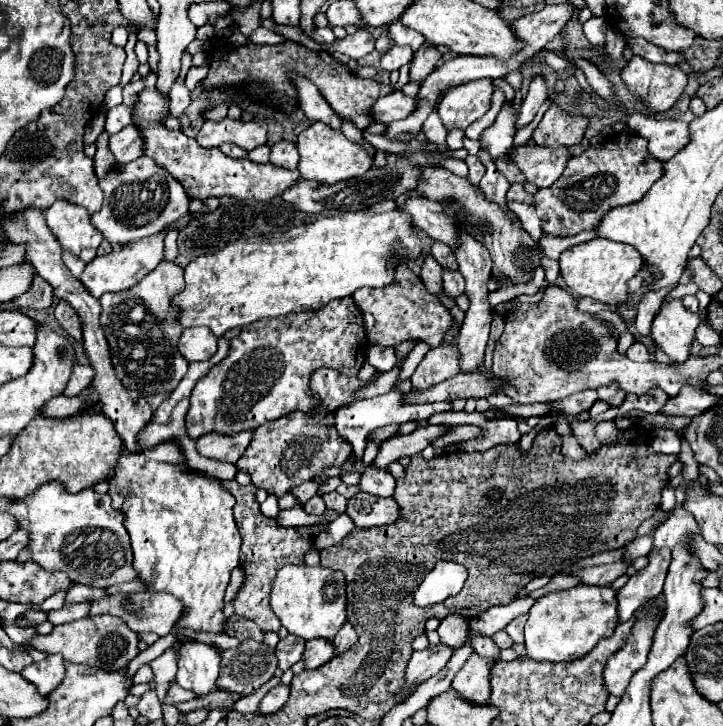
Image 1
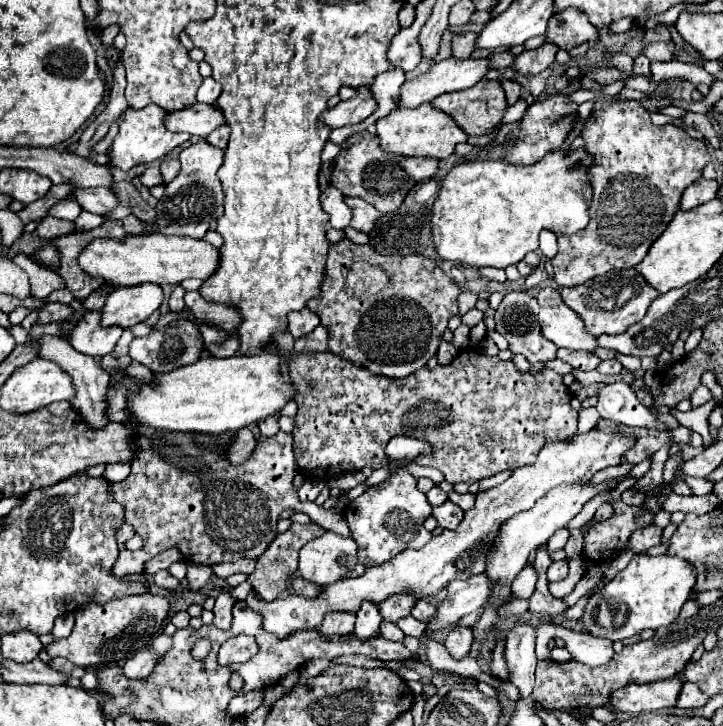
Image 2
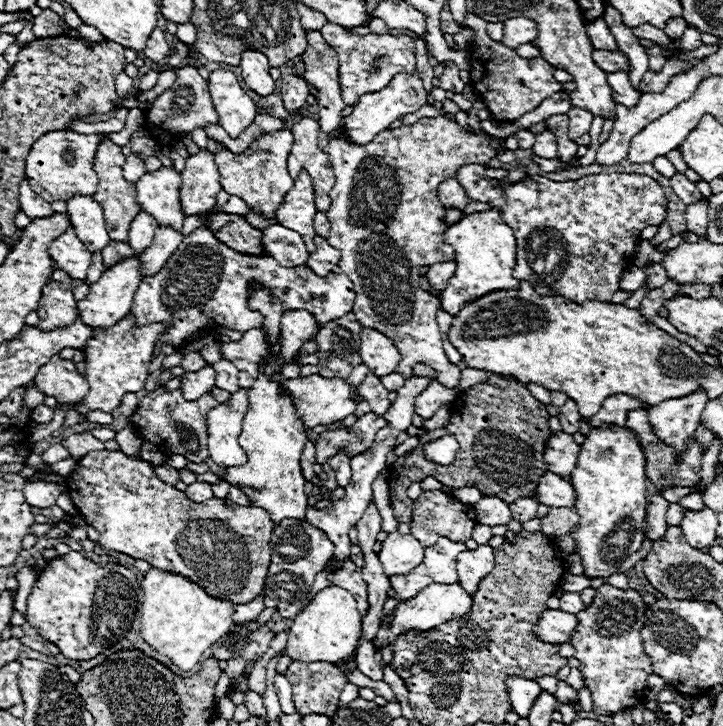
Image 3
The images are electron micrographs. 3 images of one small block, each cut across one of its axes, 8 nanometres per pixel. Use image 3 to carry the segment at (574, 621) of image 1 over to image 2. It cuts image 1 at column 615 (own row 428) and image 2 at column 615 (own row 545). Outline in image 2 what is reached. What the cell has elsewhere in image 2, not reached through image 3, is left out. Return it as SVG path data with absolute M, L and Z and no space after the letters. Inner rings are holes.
M636 554L632 562L620 574L616 574L616 578L612 578L600 592L588 598L580 622L588 634L608 638L612 642L632 638L646 628L656 630L660 626L668 626L676 620L682 604L690 598L694 582L696 582L696 570L686 560L666 554L656 558ZM598 618L606 626L600 626Z

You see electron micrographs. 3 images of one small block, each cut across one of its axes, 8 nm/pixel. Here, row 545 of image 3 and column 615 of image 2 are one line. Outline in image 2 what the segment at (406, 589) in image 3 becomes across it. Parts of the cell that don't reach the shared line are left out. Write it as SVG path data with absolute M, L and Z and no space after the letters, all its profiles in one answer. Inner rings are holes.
M590 430L586 434L574 436L572 442L544 444L532 466L522 466L514 470L512 476L500 486L486 492L478 492L476 506L464 514L460 526L456 530L444 530L440 536L434 536L420 550L402 552L400 556L394 556L386 564L366 568L366 572L358 578L340 580L340 584L332 584L332 588L326 588L322 594L318 594L312 600L290 594L286 598L266 602L256 592L250 592L246 604L256 614L262 616L264 630L276 634L282 640L296 630L318 630L328 612L356 612L356 608L360 608L362 602L378 604L394 594L410 594L412 598L418 600L434 598L442 588L448 586L450 580L456 578L464 580L472 574L484 572L486 552L490 550L494 536L506 518L532 508L532 504L536 504L538 498L546 496L552 488L560 484L588 482L590 476L596 474L598 470L620 464L620 456L624 454L624 450L630 448L632 442L634 442L632 436L616 436L616 434L602 434Z

